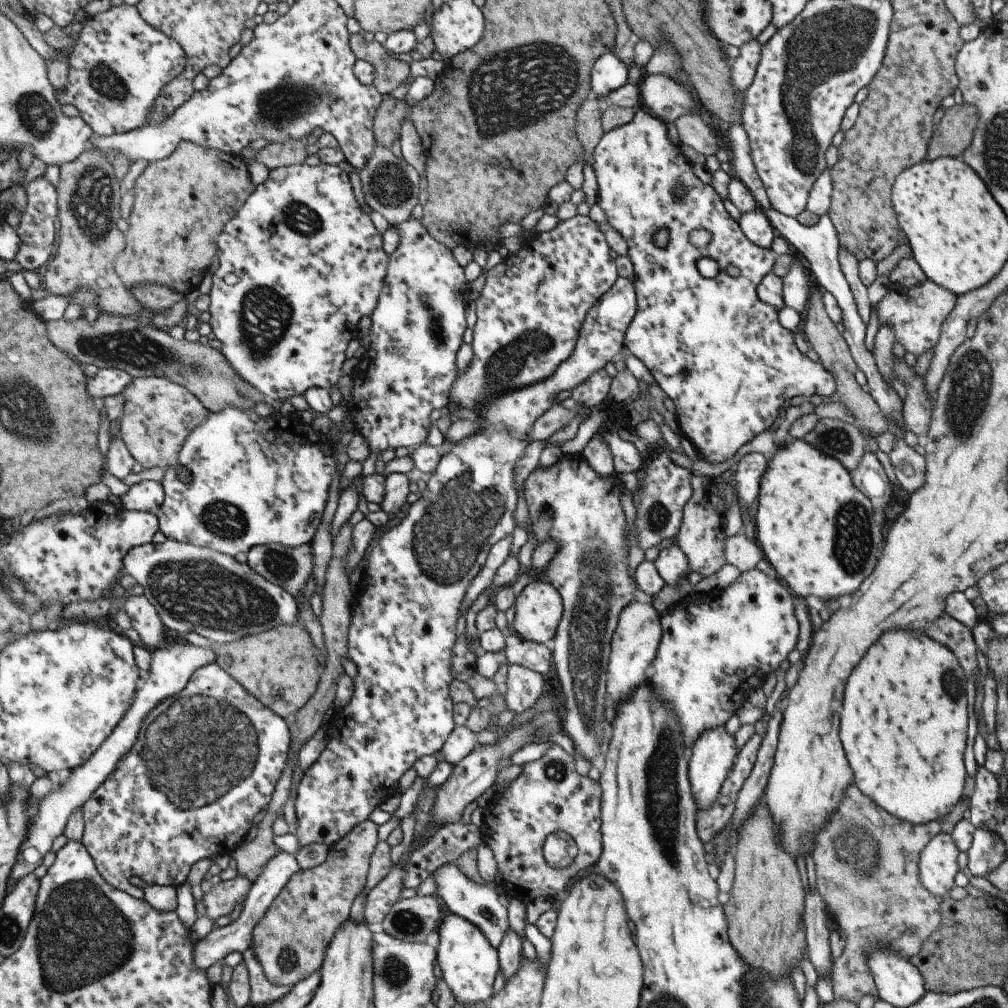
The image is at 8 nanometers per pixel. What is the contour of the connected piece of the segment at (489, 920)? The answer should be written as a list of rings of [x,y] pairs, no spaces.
[[[454,863],[440,866],[431,876],[437,886],[434,894],[441,898],[447,909],[455,916],[465,918],[467,922],[477,926],[479,932],[483,932],[485,940],[496,949],[508,927],[506,905],[501,902],[501,897],[495,894],[493,888],[496,883],[475,884],[463,876]]]

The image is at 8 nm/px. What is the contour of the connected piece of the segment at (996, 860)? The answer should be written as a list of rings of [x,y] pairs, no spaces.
[[[975,828],[971,838],[971,846],[965,851],[966,866],[971,875],[983,878],[1001,864],[1005,854],[1003,840],[993,832],[987,832],[987,828]]]

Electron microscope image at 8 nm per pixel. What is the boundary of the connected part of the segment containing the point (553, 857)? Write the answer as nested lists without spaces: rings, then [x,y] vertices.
[[[564,832],[551,833],[542,846],[542,856],[547,866],[561,870],[574,861],[577,854],[576,841]]]

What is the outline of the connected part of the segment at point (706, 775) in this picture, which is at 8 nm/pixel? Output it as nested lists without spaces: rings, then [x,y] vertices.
[[[724,726],[707,728],[692,742],[689,748],[687,778],[689,778],[689,786],[697,812],[707,810],[715,802],[717,792],[719,792],[721,784],[723,784],[733,766],[733,760],[735,760],[738,752],[737,749],[733,736],[727,734]]]

